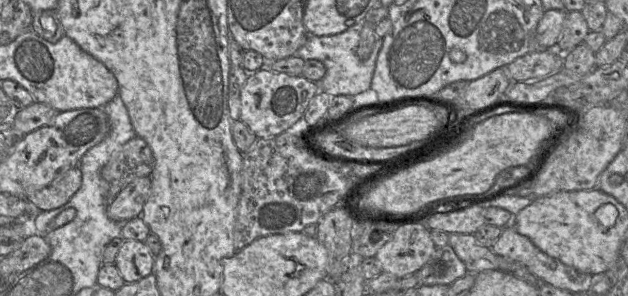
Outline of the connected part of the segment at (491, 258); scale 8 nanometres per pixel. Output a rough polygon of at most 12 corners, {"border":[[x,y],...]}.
{"border":[[450,233],[448,244],[468,272],[499,270],[499,255],[473,234]]}

